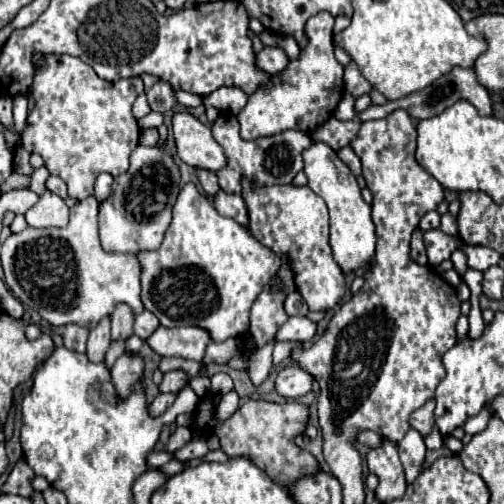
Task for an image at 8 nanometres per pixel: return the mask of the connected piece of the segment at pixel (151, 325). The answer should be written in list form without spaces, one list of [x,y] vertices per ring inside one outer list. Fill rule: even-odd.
[[[144,311],[140,315],[136,315],[136,321],[134,321],[134,335],[138,335],[140,339],[148,339],[156,329],[160,327],[160,321],[154,313],[150,311]]]

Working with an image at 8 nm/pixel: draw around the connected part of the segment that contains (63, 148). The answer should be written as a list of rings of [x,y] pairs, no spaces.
[[[42,55],[42,63],[34,67],[32,97],[36,107],[28,113],[22,147],[28,153],[42,155],[50,175],[62,177],[68,185],[68,195],[82,201],[94,195],[94,181],[102,171],[114,177],[128,171],[130,153],[140,137],[132,103],[142,91],[140,77],[110,83],[100,79],[78,57]]]

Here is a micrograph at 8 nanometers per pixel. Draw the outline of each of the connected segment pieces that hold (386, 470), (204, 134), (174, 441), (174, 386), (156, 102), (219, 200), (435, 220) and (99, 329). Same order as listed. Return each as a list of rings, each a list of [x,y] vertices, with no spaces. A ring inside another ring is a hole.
[[[384,439],[378,447],[370,449],[366,455],[368,471],[374,473],[380,481],[376,487],[376,499],[380,503],[388,503],[392,499],[400,499],[406,493],[406,477],[398,457],[396,443]]]
[[[180,111],[172,115],[174,139],[178,147],[178,157],[200,169],[220,169],[226,163],[222,147],[214,141],[208,125],[200,123],[194,115]]]
[[[178,427],[172,433],[172,437],[170,437],[168,445],[166,445],[166,451],[178,451],[180,447],[184,447],[190,441],[190,437],[192,437],[192,431],[188,427]]]
[[[174,369],[164,373],[164,381],[160,383],[160,391],[172,391],[178,393],[180,389],[184,389],[188,385],[188,375],[182,369]]]
[[[158,81],[158,83],[146,93],[146,97],[148,97],[150,109],[152,109],[152,111],[158,111],[158,113],[170,111],[170,109],[174,107],[174,103],[176,103],[176,97],[174,97],[172,87],[170,87],[168,83],[164,83],[164,81]]]
[[[220,191],[214,197],[214,207],[220,215],[230,217],[230,219],[238,221],[240,225],[248,227],[248,207],[246,207],[242,195],[228,195],[228,193]]]
[[[428,211],[428,213],[422,217],[422,221],[420,221],[418,227],[420,227],[422,231],[438,229],[438,227],[440,227],[440,213],[438,213],[438,211]]]
[[[110,315],[104,317],[92,331],[88,337],[88,347],[86,347],[86,355],[90,361],[98,363],[104,359],[108,347],[110,347]]]

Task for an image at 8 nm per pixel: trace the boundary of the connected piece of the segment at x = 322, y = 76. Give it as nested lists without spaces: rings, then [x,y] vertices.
[[[320,11],[306,21],[304,31],[308,43],[302,47],[300,57],[290,59],[280,73],[272,75],[266,85],[258,87],[248,97],[246,107],[238,113],[242,139],[252,141],[258,137],[282,133],[286,129],[312,133],[332,117],[344,95],[344,67],[334,57],[332,29],[334,17],[328,11]]]

